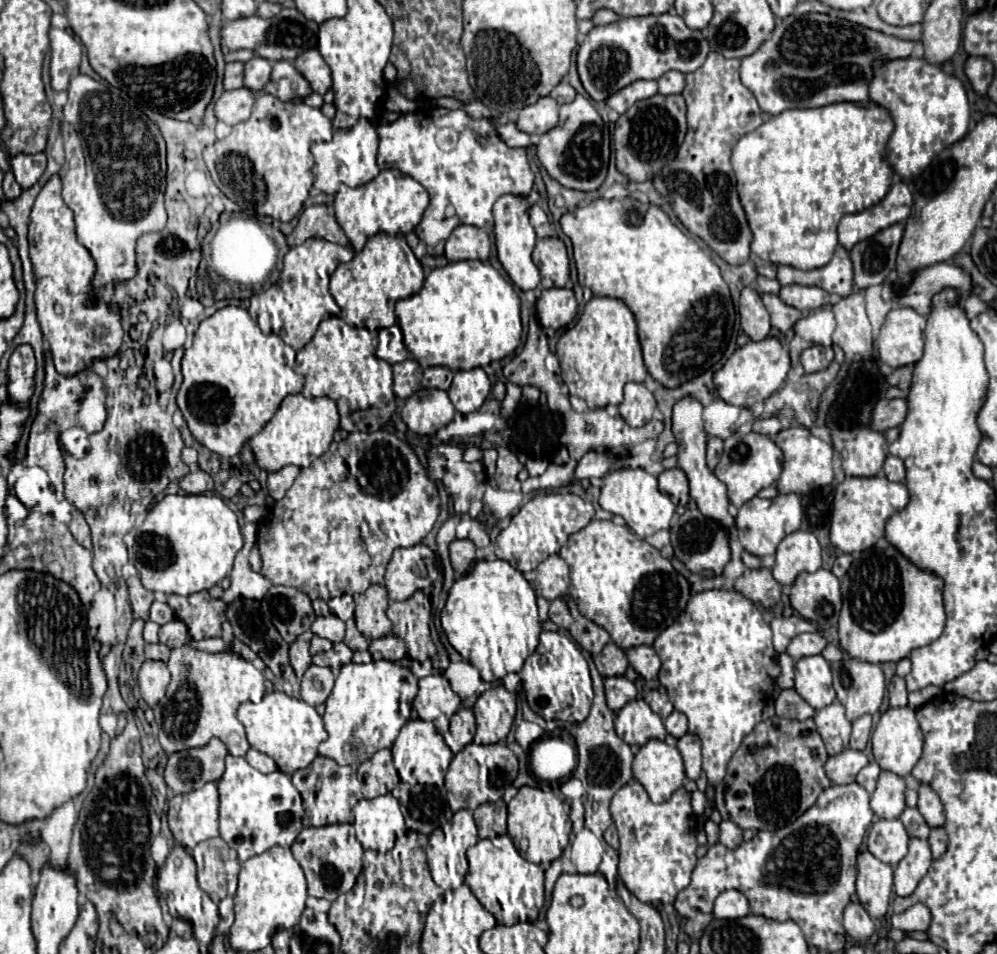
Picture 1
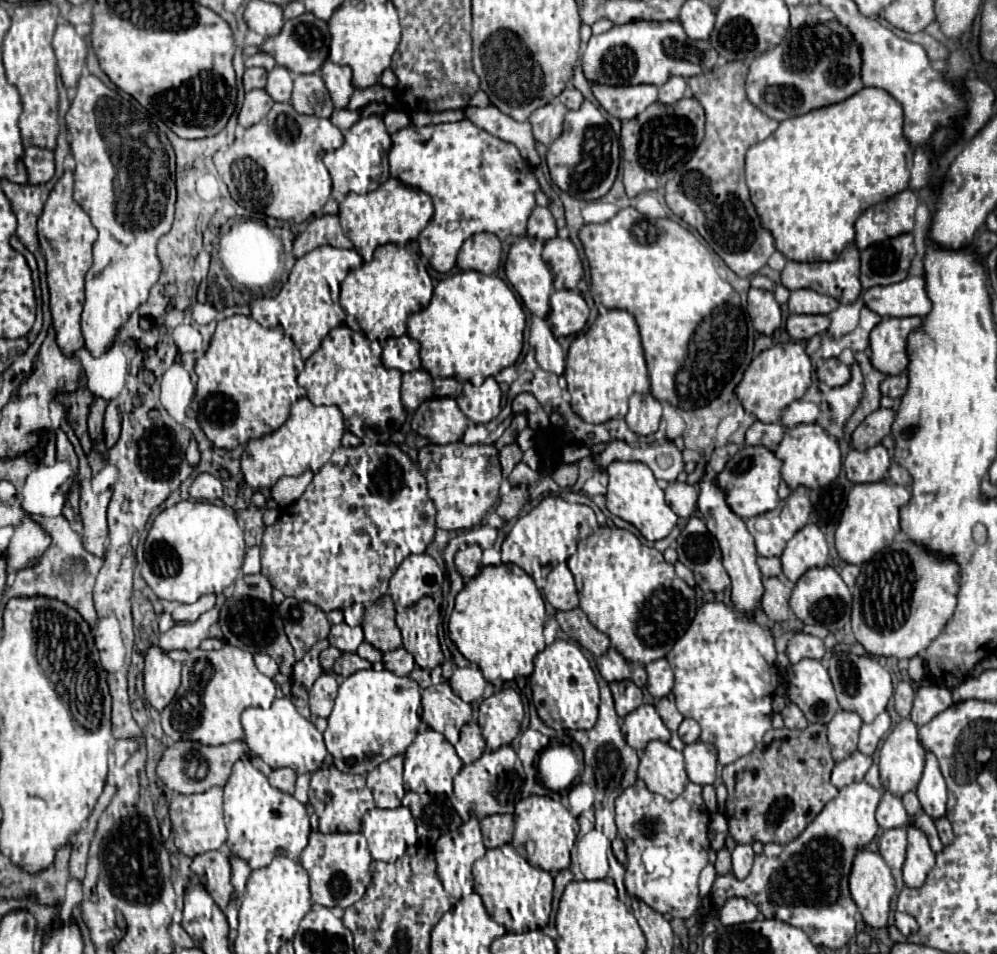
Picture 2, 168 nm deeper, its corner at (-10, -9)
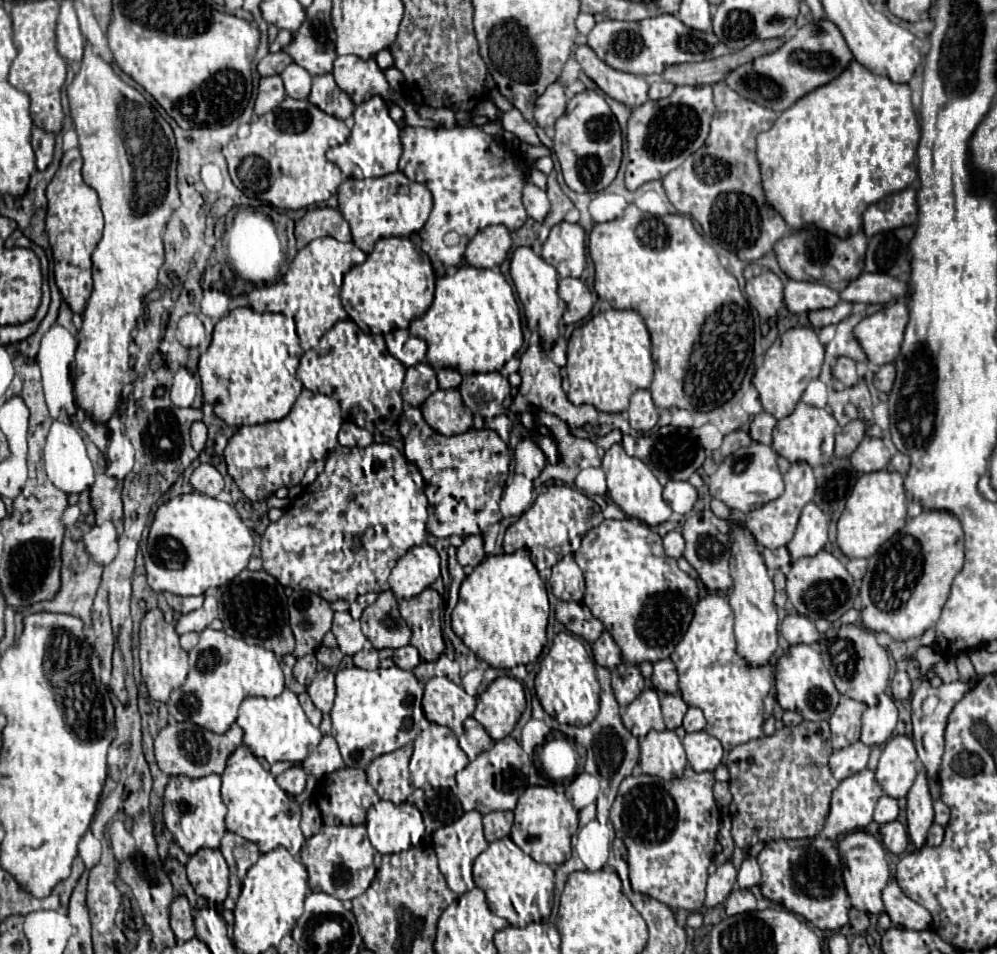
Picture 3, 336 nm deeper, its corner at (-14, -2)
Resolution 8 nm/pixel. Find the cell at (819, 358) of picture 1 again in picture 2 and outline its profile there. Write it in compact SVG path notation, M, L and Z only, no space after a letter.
M828 358L824 360L818 368L816 368L818 380L824 382L826 386L834 388L834 386L842 386L850 380L850 368L846 364L842 364L838 358Z

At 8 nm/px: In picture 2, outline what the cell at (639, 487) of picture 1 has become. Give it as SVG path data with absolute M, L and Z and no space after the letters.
M612 462L608 468L608 492L606 492L606 506L610 514L630 522L640 530L640 534L648 542L656 542L666 538L678 522L676 512L666 504L664 490L658 486L652 470L642 462Z

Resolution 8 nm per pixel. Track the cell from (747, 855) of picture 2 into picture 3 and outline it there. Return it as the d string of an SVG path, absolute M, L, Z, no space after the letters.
M746 857L740 871L738 871L738 887L754 887L760 883L760 867L758 867L758 861L754 857Z

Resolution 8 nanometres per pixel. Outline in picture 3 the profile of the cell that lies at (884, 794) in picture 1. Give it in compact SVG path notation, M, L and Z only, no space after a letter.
M882 795L876 803L876 811L874 811L874 821L884 825L884 823L890 823L898 817L898 805L896 805L896 799L888 797L888 795Z

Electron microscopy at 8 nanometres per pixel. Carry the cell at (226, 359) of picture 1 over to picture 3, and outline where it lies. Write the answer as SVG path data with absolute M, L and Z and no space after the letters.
M250 307L234 309L216 323L212 343L198 363L204 401L232 427L284 419L303 389L296 378L303 353L294 319L280 313L256 313Z

